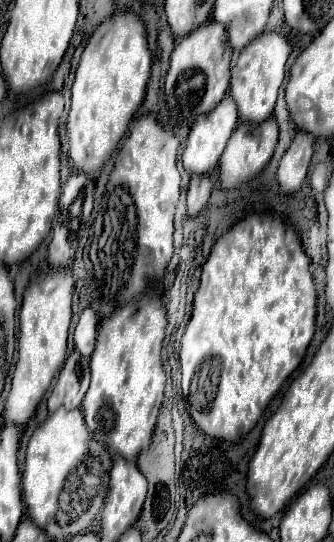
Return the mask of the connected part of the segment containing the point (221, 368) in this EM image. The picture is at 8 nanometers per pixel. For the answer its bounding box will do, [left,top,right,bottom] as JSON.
[180,213,316,442]

